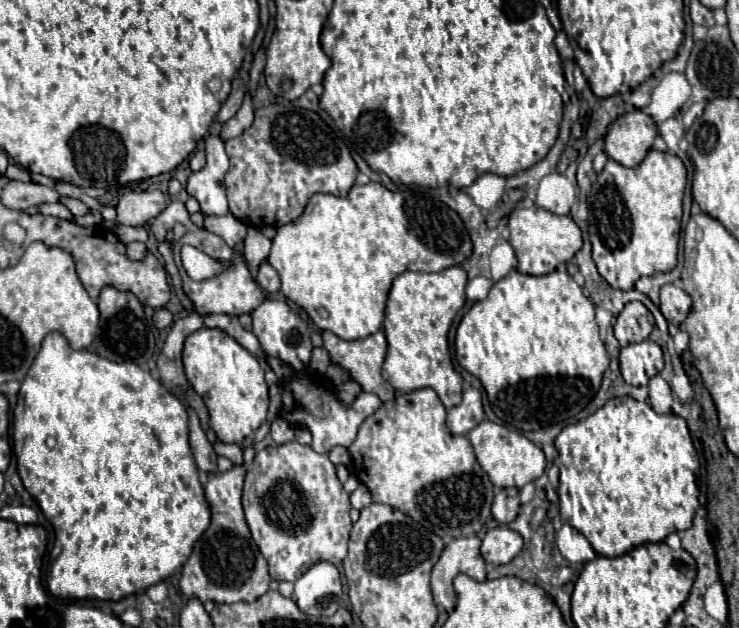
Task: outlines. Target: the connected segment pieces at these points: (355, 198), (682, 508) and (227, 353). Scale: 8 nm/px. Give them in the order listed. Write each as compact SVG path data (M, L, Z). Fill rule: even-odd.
M368 182L364 186L352 186L350 192L342 198L342 196L334 196L334 194L314 194L308 202L308 206L304 208L302 216L296 220L296 222L290 222L290 224L284 224L276 230L276 236L272 240L272 250L270 250L270 256L268 256L268 264L278 272L280 276L280 282L282 282L282 292L284 296L298 304L310 318L312 322L320 328L320 330L330 330L334 332L336 336L340 336L342 340L360 340L360 338L368 338L372 334L376 334L380 328L382 328L382 320L384 320L384 306L386 306L386 298L388 298L388 290L392 286L392 280L406 272L408 268L410 270L418 270L418 272L440 272L444 268L450 268L450 266L456 266L456 264L462 264L468 256L472 254L472 242L470 242L470 236L460 220L460 216L448 208L444 202L440 202L438 198L434 198L430 192L414 192L414 190L408 190L408 192L390 192L388 188L384 188L382 184L376 184L376 182Z
M620 396L620 398L612 398L608 400L602 408L598 408L592 416L566 426L558 438L556 438L556 450L558 451L558 459L555 464L559 467L559 485L557 494L559 498L560 518L564 524L574 526L578 532L582 532L586 536L586 540L592 544L592 548L596 550L596 554L600 556L620 556L628 550L632 550L634 546L640 544L648 544L648 542L662 542L668 534L672 532L680 532L680 530L688 530L692 526L692 518L694 512L698 508L698 486L696 486L696 472L700 468L696 450L692 446L692 438L688 432L688 426L684 422L684 418L674 416L674 414L656 414L646 402L638 402L630 396Z
M202 328L194 334L190 334L184 342L184 370L190 386L202 396L206 408L208 408L208 426L214 430L216 438L220 442L232 442L232 444L242 444L244 438L252 436L260 424L266 420L268 414L268 386L264 382L264 370L254 354L250 354L246 348L242 348L234 338L230 338L226 332L216 330L216 328Z

